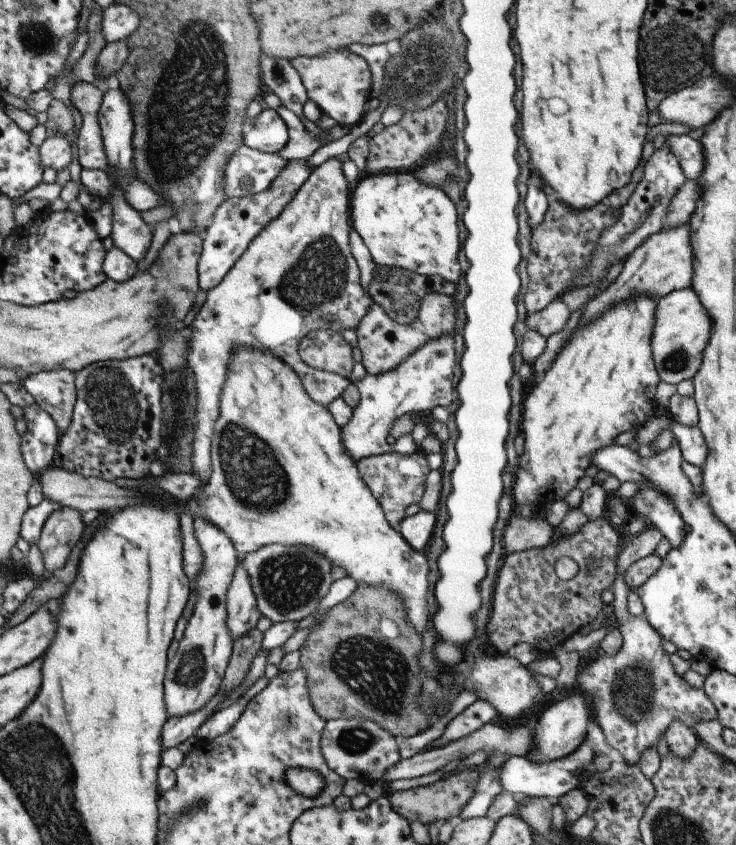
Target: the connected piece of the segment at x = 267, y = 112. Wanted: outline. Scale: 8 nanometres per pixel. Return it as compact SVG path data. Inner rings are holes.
M262 105L260 112L253 117L245 116L242 122L242 144L262 153L277 153L286 145L288 130L277 111Z

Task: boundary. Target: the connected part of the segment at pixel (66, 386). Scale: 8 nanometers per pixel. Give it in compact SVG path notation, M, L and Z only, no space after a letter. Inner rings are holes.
M73 370L41 372L28 375L23 381L24 388L45 409L64 433L74 419L74 408L78 401L78 388Z

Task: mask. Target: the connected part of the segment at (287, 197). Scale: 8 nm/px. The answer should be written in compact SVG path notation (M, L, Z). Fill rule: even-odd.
M307 158L288 160L286 167L277 173L264 191L243 198L225 198L219 204L202 238L203 260L199 260L199 288L201 290L209 290L215 284L219 284L221 278L230 271L235 261L247 248L251 239L285 208L312 170L306 160Z

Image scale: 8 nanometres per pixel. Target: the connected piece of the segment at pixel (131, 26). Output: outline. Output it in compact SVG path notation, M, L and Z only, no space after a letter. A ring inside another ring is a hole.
M115 3L102 13L102 32L107 44L127 40L141 24L142 17L127 5Z

